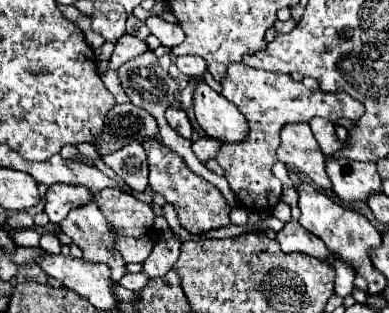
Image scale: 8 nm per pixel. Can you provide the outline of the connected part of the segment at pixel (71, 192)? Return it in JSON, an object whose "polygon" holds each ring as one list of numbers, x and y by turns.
{"polygon":[[52,184,46,190,44,196,44,212,48,214,50,222,60,224,64,220,64,216,76,208,76,206,84,206,84,202,90,202,94,194,88,194,88,190,84,190,84,186,64,186,64,184]]}

